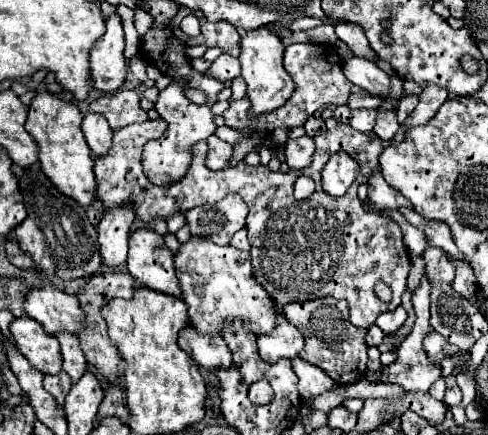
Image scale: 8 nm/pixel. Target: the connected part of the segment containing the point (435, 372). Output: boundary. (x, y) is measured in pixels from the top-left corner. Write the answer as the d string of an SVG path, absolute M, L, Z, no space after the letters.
M427 276L421 278L421 284L419 288L413 292L413 308L415 308L415 314L417 314L417 320L413 324L413 330L411 334L401 342L399 350L397 350L397 362L391 364L391 366L381 366L379 372L367 372L365 374L365 380L377 384L398 384L403 388L403 390L411 390L411 392L427 392L427 388L441 376L441 366L439 362L433 362L433 358L429 358L425 354L425 348L423 348L423 338L425 334L429 334L433 331L429 323L430 319L430 294L431 294L431 284L427 280Z

